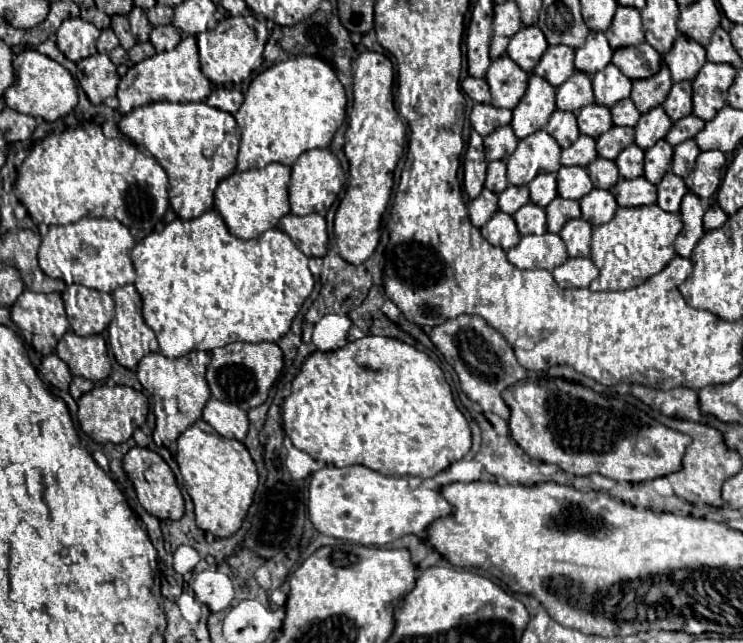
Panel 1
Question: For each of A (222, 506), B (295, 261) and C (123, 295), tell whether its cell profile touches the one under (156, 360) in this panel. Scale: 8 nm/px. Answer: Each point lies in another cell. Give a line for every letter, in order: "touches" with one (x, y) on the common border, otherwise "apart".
A: touches (186, 429)
B: touches (183, 354)
C: touches (144, 356)

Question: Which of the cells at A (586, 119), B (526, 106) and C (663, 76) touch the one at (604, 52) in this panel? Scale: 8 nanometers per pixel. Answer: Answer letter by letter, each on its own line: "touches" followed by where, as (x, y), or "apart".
A: apart
B: apart
C: apart

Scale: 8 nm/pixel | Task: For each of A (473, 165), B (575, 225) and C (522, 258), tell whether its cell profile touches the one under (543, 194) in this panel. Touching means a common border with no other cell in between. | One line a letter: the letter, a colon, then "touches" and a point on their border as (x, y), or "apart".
A: apart
B: apart
C: apart

